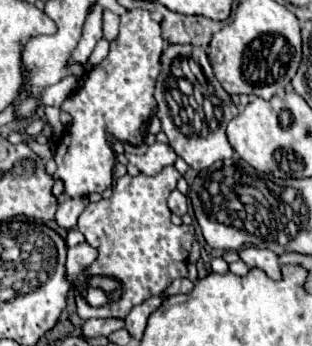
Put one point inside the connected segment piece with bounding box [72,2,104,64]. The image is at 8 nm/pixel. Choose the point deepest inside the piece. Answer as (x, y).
(92, 32)

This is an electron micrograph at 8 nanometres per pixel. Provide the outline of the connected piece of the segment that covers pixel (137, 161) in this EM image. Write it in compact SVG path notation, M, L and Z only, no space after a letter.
M160 142L152 144L142 156L136 156L136 154L126 154L126 156L130 164L134 164L142 174L148 174L148 176L158 174L162 168L174 164L178 158L168 144L160 144Z

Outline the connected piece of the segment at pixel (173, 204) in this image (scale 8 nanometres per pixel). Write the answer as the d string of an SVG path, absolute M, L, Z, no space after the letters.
M174 190L174 192L170 194L170 198L168 198L168 208L170 208L174 214L184 216L186 210L188 210L188 200L186 200L186 196L180 194L178 190Z

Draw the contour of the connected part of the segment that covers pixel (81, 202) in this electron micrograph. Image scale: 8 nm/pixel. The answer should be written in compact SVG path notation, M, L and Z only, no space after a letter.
M76 196L76 198L66 198L64 204L58 206L56 212L56 222L62 228L74 228L78 222L78 216L84 212L84 208L88 206L88 196Z

